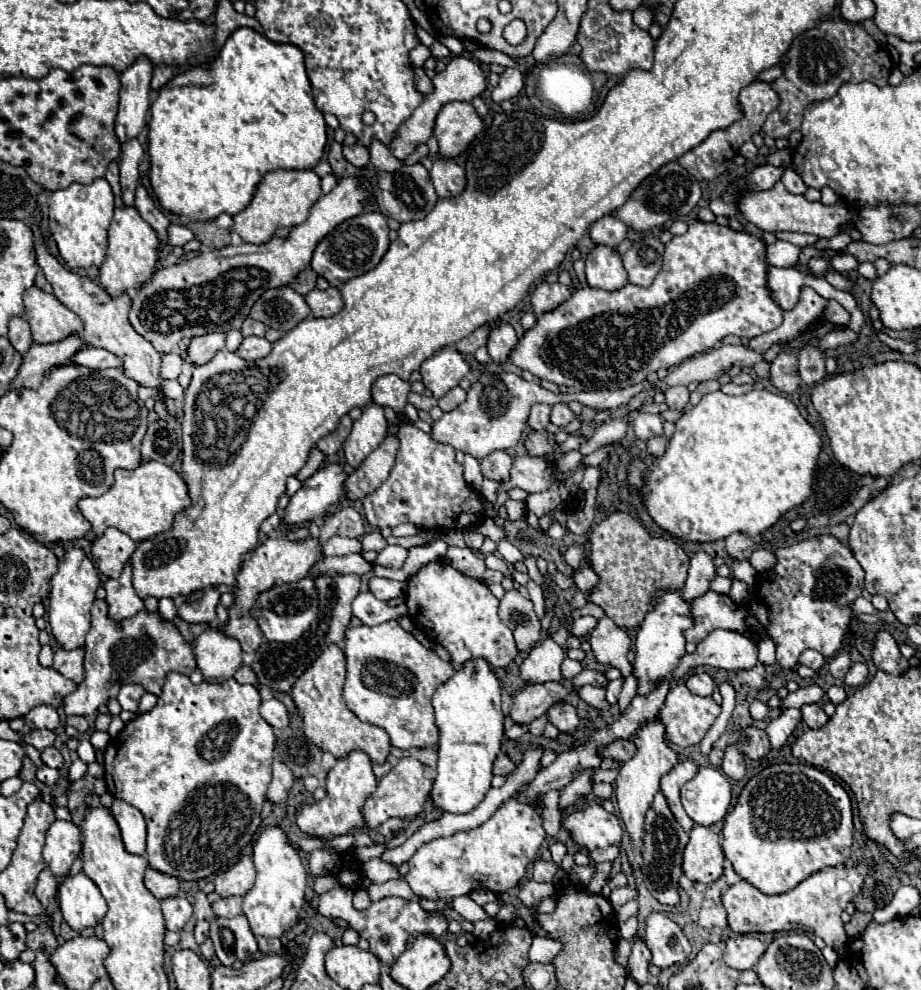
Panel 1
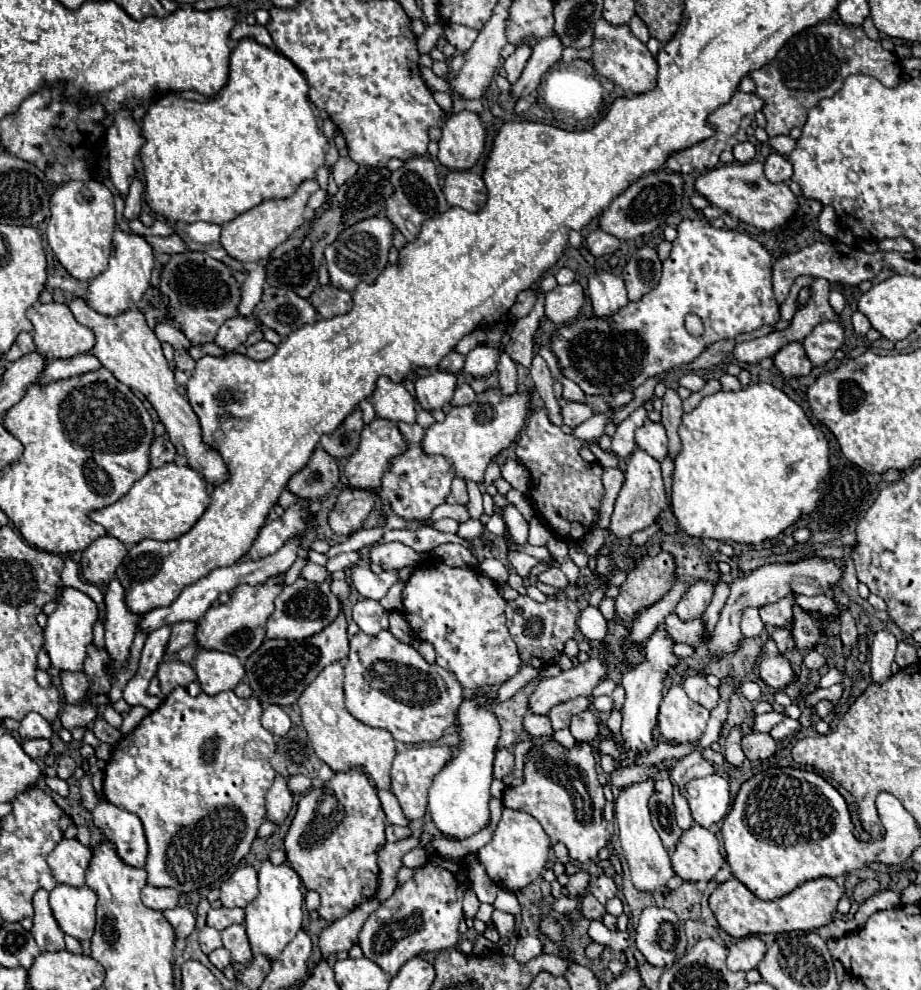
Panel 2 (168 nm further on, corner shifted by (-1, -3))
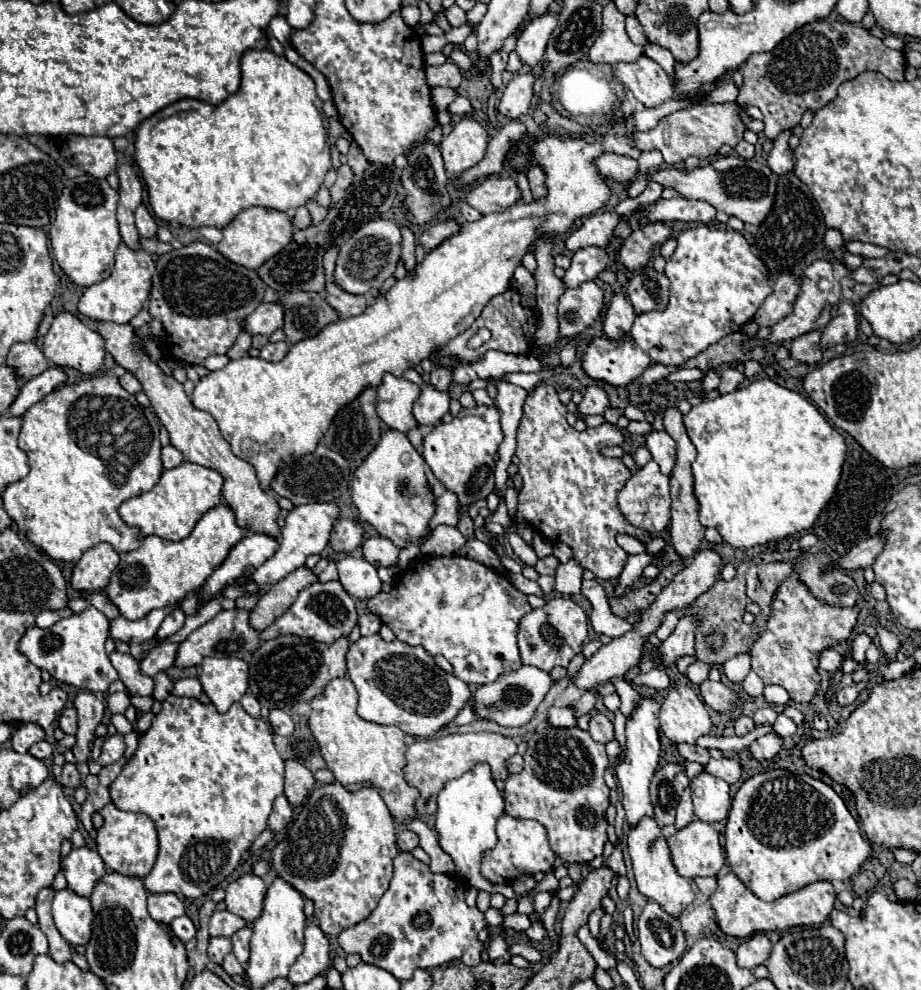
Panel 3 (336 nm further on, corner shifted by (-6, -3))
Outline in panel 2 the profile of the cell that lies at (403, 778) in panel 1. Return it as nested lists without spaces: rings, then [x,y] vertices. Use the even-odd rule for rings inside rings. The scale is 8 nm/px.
[[[412,747],[406,749],[404,753],[398,753],[394,763],[392,763],[392,771],[390,771],[390,779],[392,779],[392,787],[390,791],[394,793],[394,797],[398,799],[404,817],[408,821],[414,819],[422,819],[428,807],[428,789],[432,785],[434,775],[446,765],[446,761],[452,757],[452,749],[448,747]]]

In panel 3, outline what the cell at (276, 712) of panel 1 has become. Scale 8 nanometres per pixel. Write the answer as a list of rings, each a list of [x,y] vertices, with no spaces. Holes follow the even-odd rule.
[[[271,709],[269,713],[269,721],[271,721],[271,727],[277,735],[283,735],[283,737],[289,737],[293,733],[293,719],[281,711],[281,709]]]

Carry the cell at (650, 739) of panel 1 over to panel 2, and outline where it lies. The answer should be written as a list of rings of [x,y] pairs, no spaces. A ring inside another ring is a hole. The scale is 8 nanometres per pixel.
[[[648,777],[644,781],[638,781],[634,785],[628,785],[620,791],[618,799],[616,799],[616,821],[620,827],[620,843],[624,849],[624,857],[628,861],[630,867],[630,875],[632,881],[636,885],[636,889],[640,891],[660,891],[666,893],[666,881],[670,877],[674,877],[672,871],[672,863],[670,863],[670,855],[664,849],[658,833],[652,827],[650,821],[650,809],[648,809],[648,799],[654,793],[654,777]]]

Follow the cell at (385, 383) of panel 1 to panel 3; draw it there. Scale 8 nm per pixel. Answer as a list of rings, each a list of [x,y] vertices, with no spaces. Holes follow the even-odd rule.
[[[391,373],[383,375],[381,385],[377,387],[377,413],[391,427],[401,433],[413,429],[415,417],[411,413],[413,403],[417,401],[421,387],[403,377],[395,377]]]

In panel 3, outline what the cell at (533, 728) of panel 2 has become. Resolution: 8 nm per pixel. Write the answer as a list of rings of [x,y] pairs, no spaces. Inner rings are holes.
[[[551,707],[549,709],[549,723],[553,727],[575,727],[577,725],[575,709],[571,709],[571,707]]]

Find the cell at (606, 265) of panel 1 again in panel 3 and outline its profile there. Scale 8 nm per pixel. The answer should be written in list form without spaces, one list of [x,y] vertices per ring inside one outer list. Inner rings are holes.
[[[613,295],[603,321],[605,335],[611,337],[613,341],[619,341],[619,337],[625,337],[631,331],[633,321],[635,321],[635,311],[629,299],[623,295]]]

